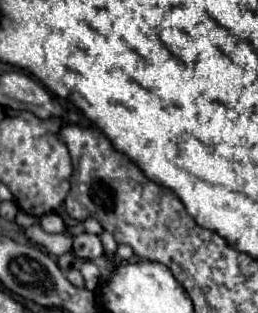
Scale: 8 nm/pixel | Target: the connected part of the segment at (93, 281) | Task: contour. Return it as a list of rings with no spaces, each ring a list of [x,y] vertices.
[[[83,261],[81,263],[81,273],[85,277],[85,287],[95,293],[101,285],[101,271],[97,265],[93,261]]]

